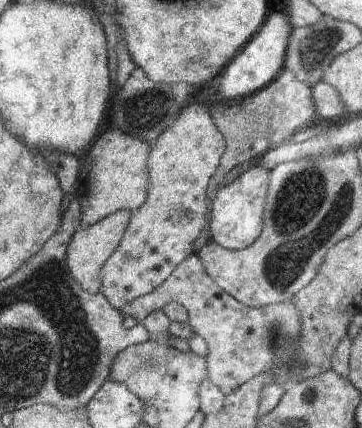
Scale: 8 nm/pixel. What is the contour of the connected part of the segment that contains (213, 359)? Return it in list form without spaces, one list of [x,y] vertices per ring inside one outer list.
[[[196,253],[180,262],[161,286],[122,306],[119,312],[124,318],[130,317],[142,322],[152,312],[162,310],[166,304],[172,302],[184,306],[194,333],[206,342],[207,378],[210,378],[225,396],[232,394],[244,382],[256,378],[262,372],[276,374],[274,370],[278,366],[290,368],[290,358],[296,356],[296,340],[300,336],[300,310],[296,310],[294,300],[262,307],[244,306],[211,281]]]

